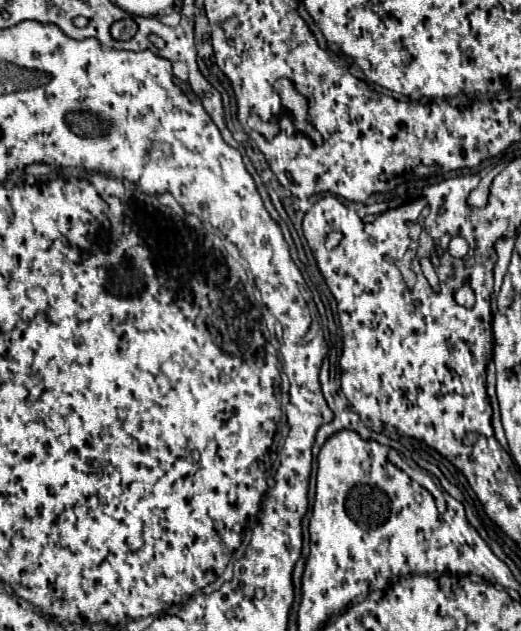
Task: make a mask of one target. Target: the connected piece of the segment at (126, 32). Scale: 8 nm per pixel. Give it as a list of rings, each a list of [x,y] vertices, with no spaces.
[[[126,17],[122,21],[116,21],[110,31],[112,31],[114,39],[132,39],[134,33],[138,31],[138,25],[136,25],[136,21],[132,17]]]

